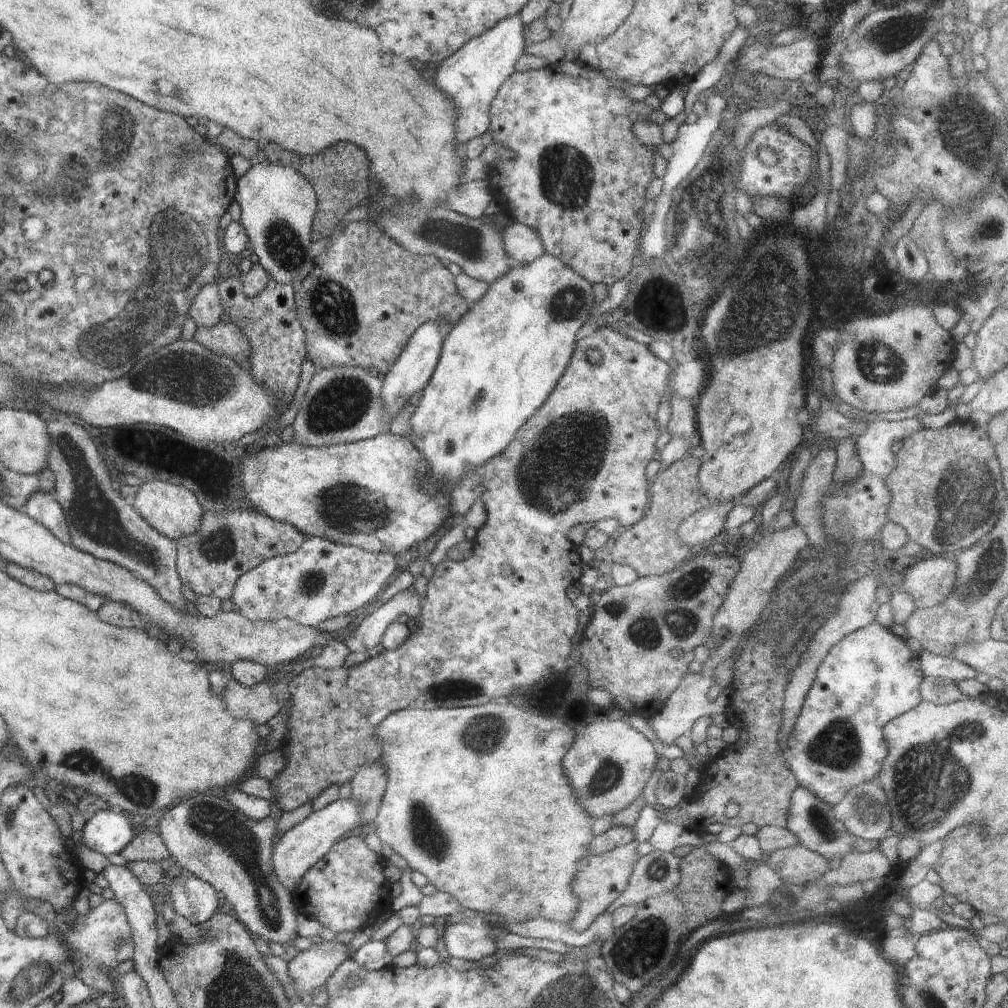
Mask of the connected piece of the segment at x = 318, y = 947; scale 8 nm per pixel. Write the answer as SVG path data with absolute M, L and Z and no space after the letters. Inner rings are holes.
M320 941L288 962L288 971L296 994L315 993L336 972L338 966L349 959L348 948L339 942Z

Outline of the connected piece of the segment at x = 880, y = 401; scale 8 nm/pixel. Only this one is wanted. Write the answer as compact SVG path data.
M902 303L892 307L890 314L878 317L854 317L842 329L844 338L834 347L832 380L836 399L842 400L854 410L888 411L908 410L916 407L926 395L937 390L941 375L950 369L952 354L958 344L953 335L940 326L931 305L912 306Z

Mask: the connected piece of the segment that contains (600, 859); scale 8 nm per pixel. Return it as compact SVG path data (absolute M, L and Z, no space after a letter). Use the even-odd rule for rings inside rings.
M634 840L625 846L620 846L610 852L604 852L598 855L589 855L585 864L578 869L574 880L572 880L572 892L578 896L580 900L580 908L576 910L576 914L572 916L572 926L576 932L583 932L590 927L590 924L604 913L613 902L615 902L620 894L626 890L628 880L634 874L634 868L641 854L638 852L638 847L642 842Z

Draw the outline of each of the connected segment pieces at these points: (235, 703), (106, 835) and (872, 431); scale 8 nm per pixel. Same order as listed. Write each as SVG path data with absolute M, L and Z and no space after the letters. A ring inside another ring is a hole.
M230 678L226 682L226 690L222 692L222 698L226 702L226 710L232 716L250 718L260 725L267 724L278 712L285 701L274 695L274 686L263 681L255 686L244 686Z
M107 809L89 816L84 829L76 835L76 842L102 854L103 858L120 853L134 836L130 820L124 814L119 809Z
M913 417L910 420L900 420L899 422L879 422L876 426L870 426L866 430L861 430L856 440L856 454L862 461L863 469L882 478L888 477L897 468L895 454L891 450L893 442L903 441L910 434L921 429L924 429L923 424L916 417Z

